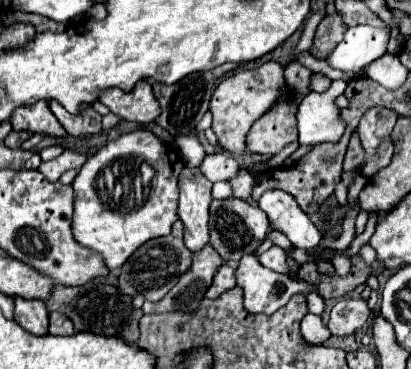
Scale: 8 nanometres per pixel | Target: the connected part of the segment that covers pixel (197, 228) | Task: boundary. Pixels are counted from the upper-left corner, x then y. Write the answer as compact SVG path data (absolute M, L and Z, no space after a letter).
M185 166L179 176L179 220L183 222L185 246L195 252L209 242L209 202L211 182L199 172L199 168Z

